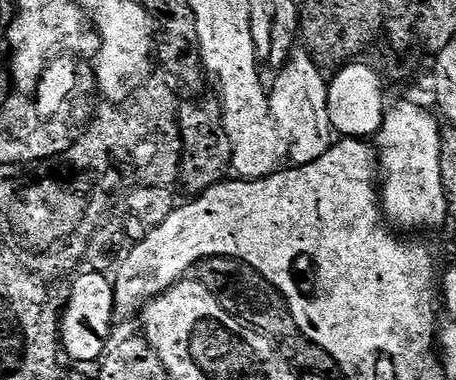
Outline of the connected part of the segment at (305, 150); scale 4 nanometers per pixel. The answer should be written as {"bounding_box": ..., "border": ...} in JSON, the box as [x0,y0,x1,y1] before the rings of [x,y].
{"bounding_box":[268,50,334,166],"border":[[[300,50],[277,71],[280,73],[277,74],[276,81],[270,84],[268,105],[272,111],[276,128],[280,132],[283,147],[286,149],[287,159],[289,156],[292,159],[289,161],[296,166],[309,164],[322,158],[322,154],[326,154],[326,150],[334,143],[332,123],[328,113],[328,80],[320,71],[322,71],[321,65],[307,51]]]}

